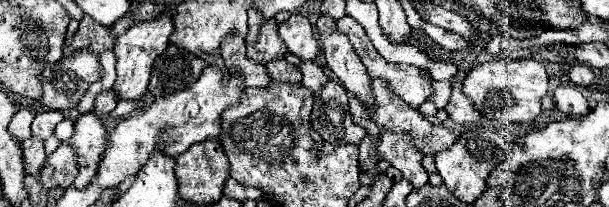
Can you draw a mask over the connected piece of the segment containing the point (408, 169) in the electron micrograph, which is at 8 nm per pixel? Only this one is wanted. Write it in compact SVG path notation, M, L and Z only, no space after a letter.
M381 132L379 140L381 142L377 144L377 152L381 154L381 158L389 162L393 168L397 168L403 174L403 178L413 184L415 190L427 184L429 174L421 166L423 154L411 148L411 142L407 140L407 136L395 136L393 132Z

